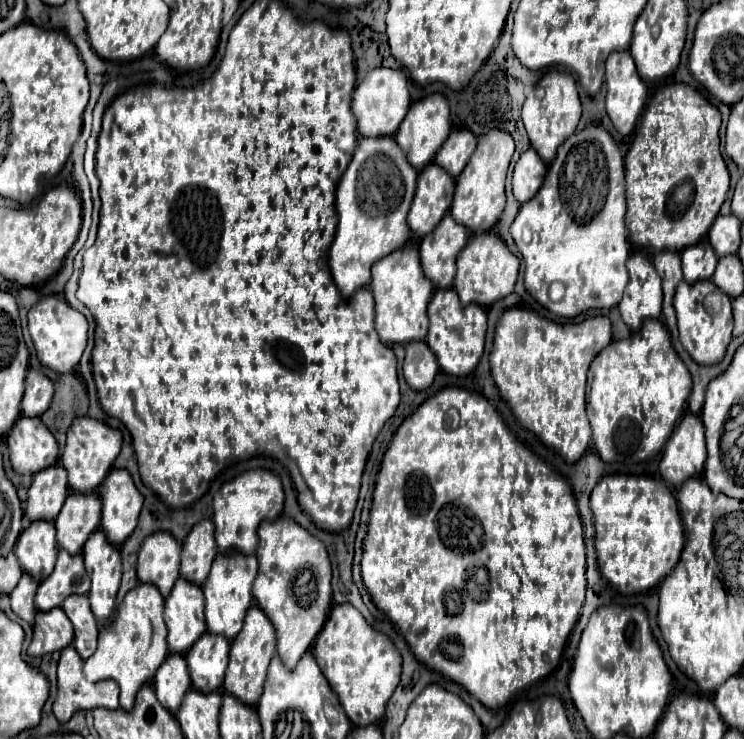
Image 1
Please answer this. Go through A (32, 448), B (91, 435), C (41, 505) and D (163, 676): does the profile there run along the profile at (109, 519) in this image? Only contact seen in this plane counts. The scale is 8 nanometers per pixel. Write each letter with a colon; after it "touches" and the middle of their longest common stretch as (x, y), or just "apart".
A: apart
B: touches (103, 479)
C: apart
D: apart

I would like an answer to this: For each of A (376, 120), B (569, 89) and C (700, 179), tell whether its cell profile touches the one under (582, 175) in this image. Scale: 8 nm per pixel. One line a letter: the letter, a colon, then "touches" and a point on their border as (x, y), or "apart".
A: apart
B: touches (562, 143)
C: touches (626, 205)

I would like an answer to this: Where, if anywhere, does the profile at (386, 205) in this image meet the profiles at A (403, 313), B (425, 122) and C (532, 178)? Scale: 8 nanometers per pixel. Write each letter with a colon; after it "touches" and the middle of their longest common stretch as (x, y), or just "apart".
A: touches (385, 257)
B: touches (405, 154)
C: apart

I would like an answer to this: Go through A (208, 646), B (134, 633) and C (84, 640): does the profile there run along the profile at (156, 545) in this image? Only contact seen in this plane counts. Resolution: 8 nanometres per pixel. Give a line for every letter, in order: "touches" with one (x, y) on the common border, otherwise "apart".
A: apart
B: touches (154, 585)
C: apart

